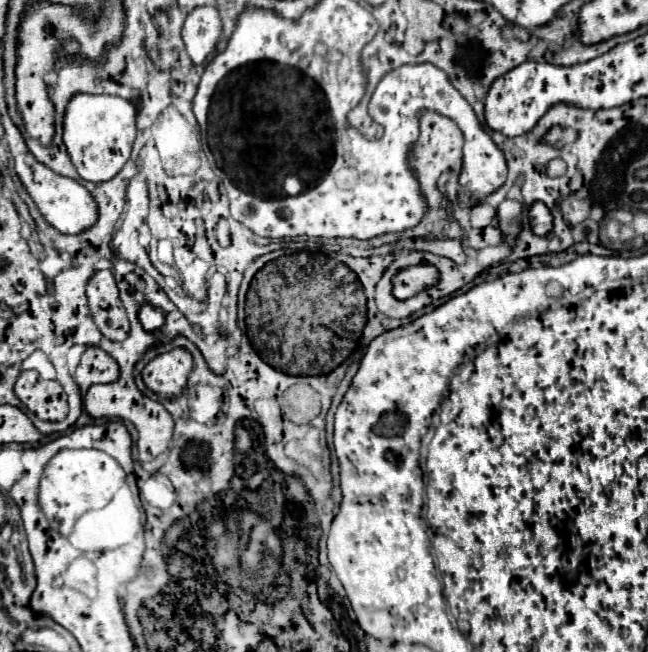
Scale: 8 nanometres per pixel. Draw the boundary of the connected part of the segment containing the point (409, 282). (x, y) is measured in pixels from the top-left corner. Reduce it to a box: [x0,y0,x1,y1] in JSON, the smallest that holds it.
[391,264,439,300]

